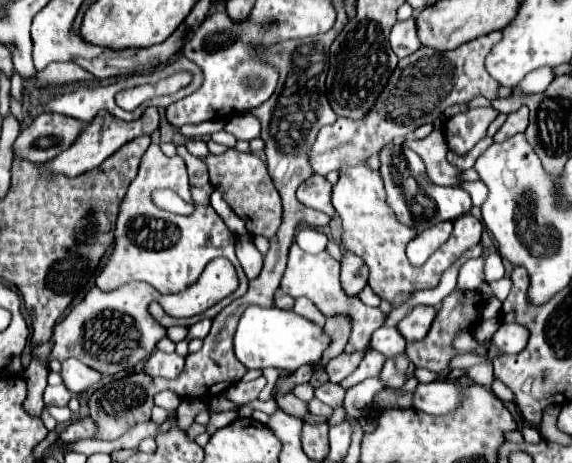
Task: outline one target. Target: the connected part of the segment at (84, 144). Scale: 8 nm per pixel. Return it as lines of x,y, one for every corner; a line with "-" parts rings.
148,107
138,121
122,121
122,119
116,119
110,113
104,115
104,117
96,115
96,119
92,123
88,123
88,127
80,133
80,137
76,139
76,143
70,149
62,151
52,161
48,161
48,167
52,171
56,171
56,173
66,173
70,177
82,175
82,173
92,171
94,167
98,167
104,159
108,159
110,155
114,155
128,141
132,141
136,137
142,137
142,135
152,135
158,127
160,127
160,115
158,115
158,111
154,107

